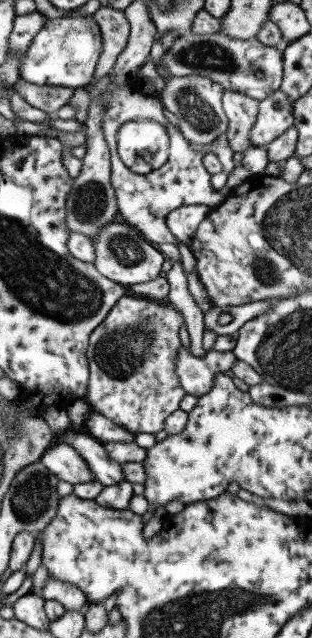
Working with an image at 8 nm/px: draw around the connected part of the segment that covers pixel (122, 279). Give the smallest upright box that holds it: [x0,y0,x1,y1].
[92,223,166,288]

